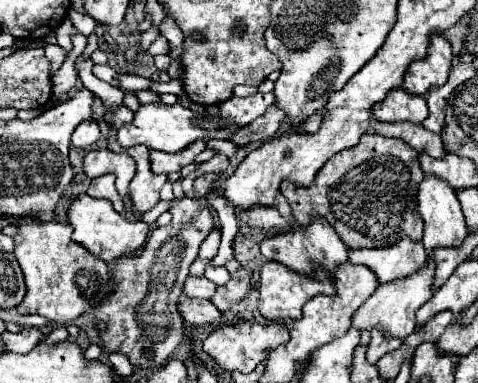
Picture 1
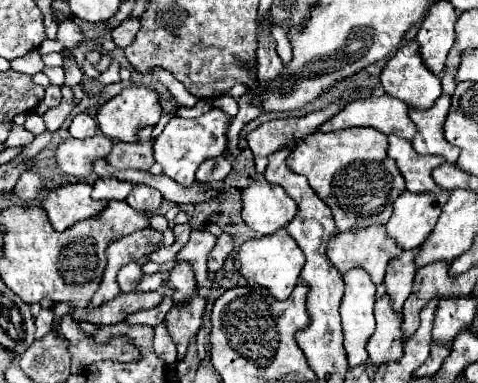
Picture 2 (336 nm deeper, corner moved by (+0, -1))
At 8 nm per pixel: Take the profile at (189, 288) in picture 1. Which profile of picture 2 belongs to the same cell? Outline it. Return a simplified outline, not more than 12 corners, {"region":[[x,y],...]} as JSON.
{"region":[[138,263],[122,267],[116,281],[130,293],[142,277]]}

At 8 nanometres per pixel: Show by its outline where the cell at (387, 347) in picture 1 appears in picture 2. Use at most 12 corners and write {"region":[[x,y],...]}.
{"region":[[418,249],[388,263],[386,289],[396,311],[412,291]]}

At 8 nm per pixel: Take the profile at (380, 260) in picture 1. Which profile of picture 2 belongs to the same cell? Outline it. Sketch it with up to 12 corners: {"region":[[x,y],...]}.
{"region":[[406,191],[394,203],[388,235],[404,249],[432,233],[450,193]]}

